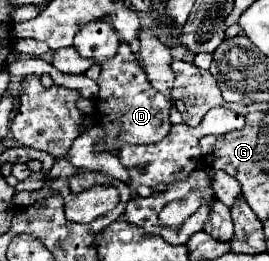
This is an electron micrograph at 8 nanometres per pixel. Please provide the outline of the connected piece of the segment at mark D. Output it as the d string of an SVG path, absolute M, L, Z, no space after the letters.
M121 44L117 48L117 54L111 60L103 62L97 84L99 100L95 100L95 110L99 124L105 128L105 136L95 144L97 152L111 152L119 156L119 148L123 148L125 144L155 144L169 134L173 126L169 122L173 104L167 96L155 92L155 88L147 84L147 76L143 68L139 68L127 44Z

